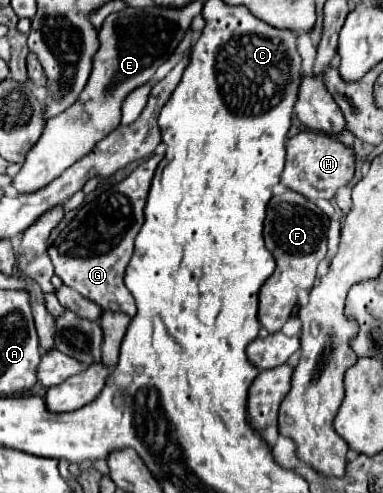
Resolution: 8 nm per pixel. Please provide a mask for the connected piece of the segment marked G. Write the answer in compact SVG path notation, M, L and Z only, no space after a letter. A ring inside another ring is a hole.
M152 155L124 181L100 193L92 203L82 205L76 217L64 231L60 231L48 249L54 271L64 281L64 285L98 303L102 309L122 311L130 317L136 315L136 303L124 285L124 273L134 251L134 239L144 223L144 205L148 199L150 181L160 161L160 155Z

